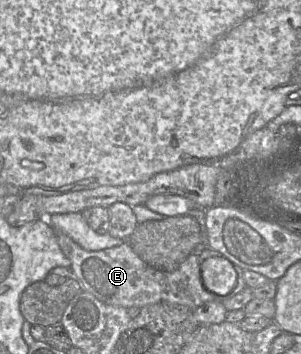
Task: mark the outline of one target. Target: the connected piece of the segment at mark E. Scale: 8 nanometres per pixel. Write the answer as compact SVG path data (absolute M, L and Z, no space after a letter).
M55 229L55 234L63 253L71 260L73 276L81 283L84 291L91 293L105 304L128 309L168 302L194 310L209 301L224 302L229 299L229 294L219 296L204 287L201 279L203 261L199 260L198 252L189 255L175 270L165 271L146 263L129 243L98 251L87 251L64 232Z

